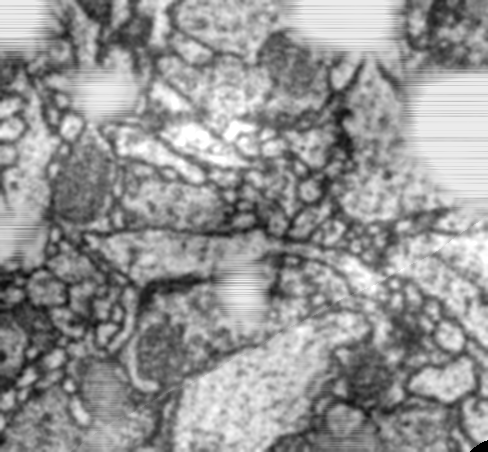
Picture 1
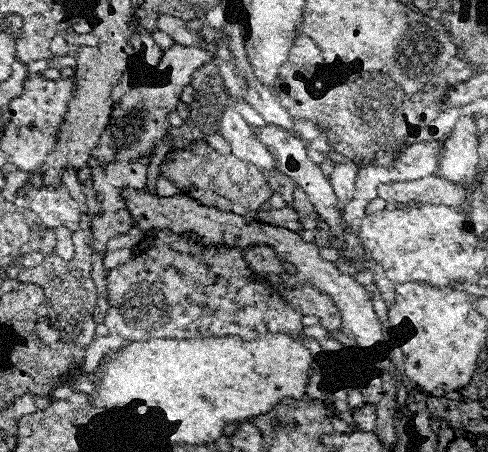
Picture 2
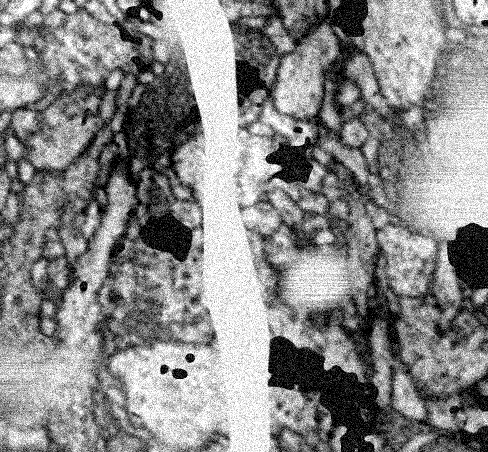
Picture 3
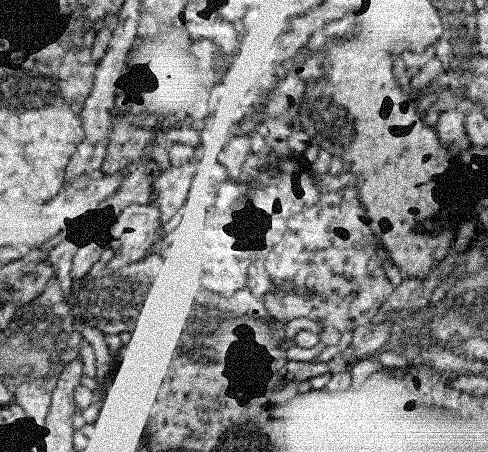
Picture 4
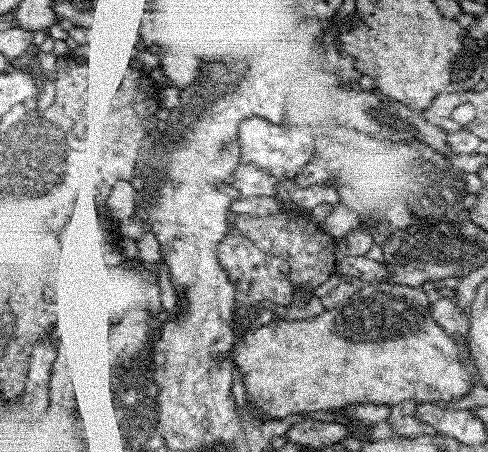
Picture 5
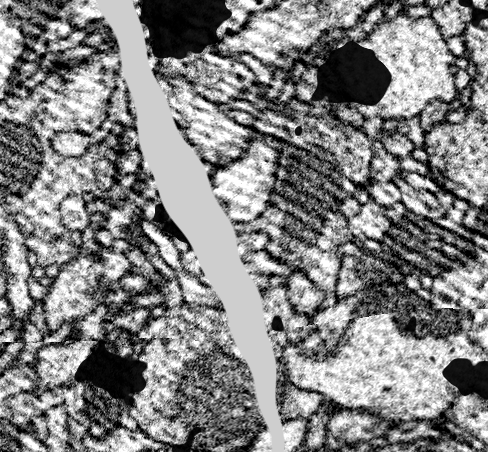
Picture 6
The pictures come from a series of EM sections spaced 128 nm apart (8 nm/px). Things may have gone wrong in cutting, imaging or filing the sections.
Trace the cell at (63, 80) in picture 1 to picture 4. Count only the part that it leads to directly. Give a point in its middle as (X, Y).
(84, 258)

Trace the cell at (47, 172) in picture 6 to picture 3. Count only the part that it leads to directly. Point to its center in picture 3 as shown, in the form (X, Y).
(85, 50)

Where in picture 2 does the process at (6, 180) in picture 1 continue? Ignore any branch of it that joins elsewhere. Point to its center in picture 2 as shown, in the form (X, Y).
(89, 112)

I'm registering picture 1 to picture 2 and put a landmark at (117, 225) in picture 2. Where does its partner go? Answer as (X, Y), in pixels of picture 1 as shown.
(107, 288)

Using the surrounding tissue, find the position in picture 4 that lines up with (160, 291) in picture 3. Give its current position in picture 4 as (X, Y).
(337, 279)

